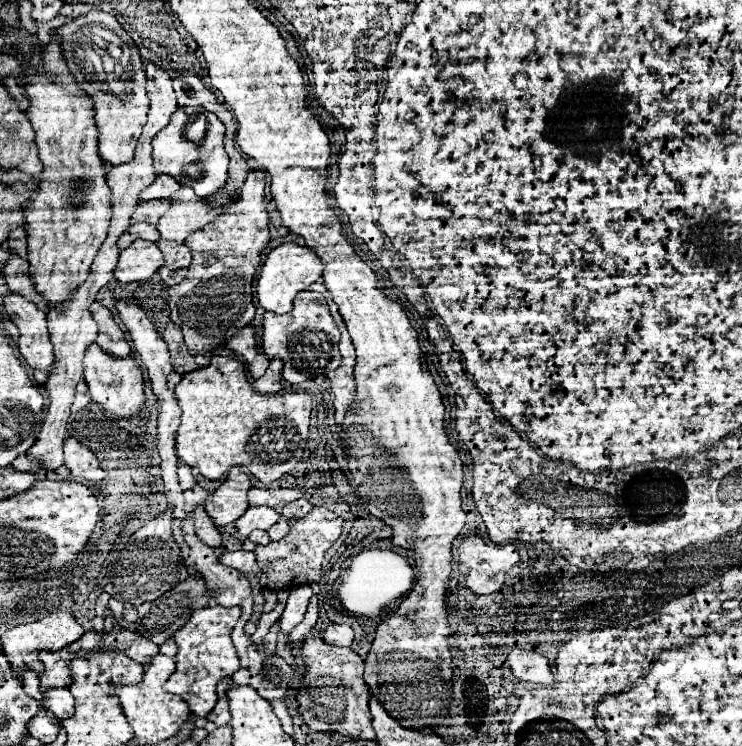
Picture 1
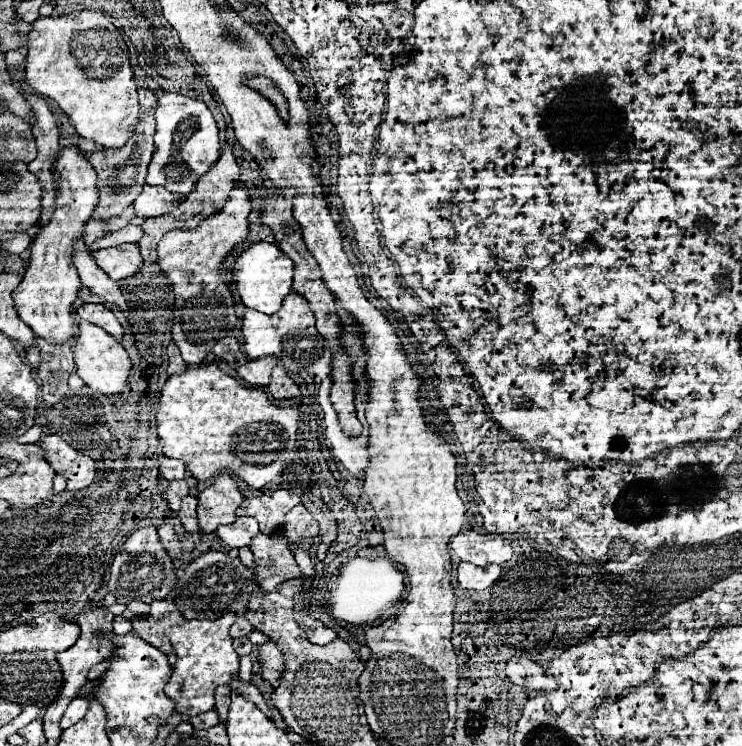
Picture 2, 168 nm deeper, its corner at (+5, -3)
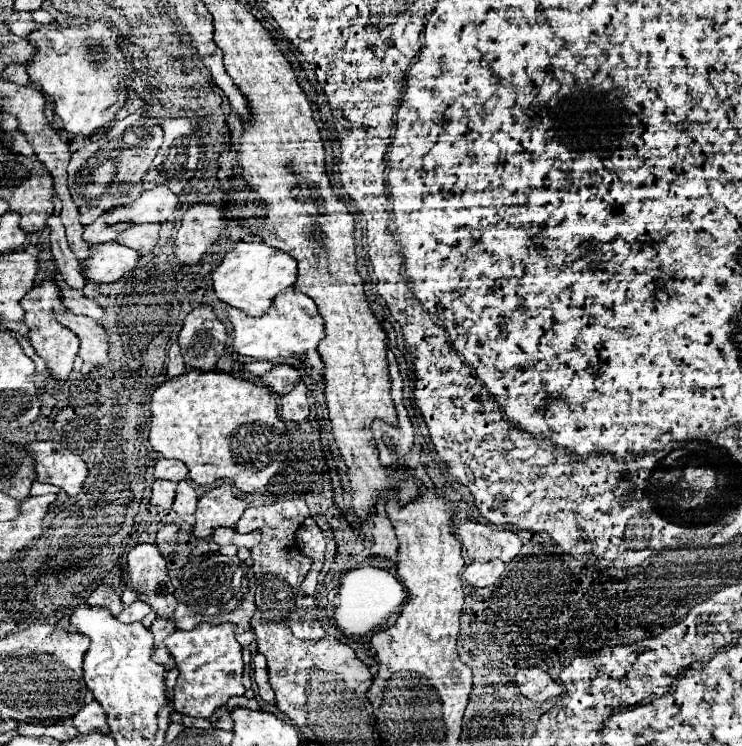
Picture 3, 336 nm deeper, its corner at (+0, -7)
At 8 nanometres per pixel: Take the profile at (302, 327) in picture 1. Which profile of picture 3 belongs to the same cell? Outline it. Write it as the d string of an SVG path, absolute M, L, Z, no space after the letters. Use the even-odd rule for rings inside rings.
M286 291L284 295L278 295L272 311L262 317L248 317L244 311L228 307L228 321L234 329L234 351L260 361L304 355L310 349L318 349L318 343L324 339L324 319L320 317L314 301L298 291Z

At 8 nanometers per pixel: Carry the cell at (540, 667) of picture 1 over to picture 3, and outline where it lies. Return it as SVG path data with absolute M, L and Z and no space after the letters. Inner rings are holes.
M538 667L520 669L514 679L516 679L520 693L536 703L544 703L546 699L562 693L562 687L556 681L552 681L552 677Z

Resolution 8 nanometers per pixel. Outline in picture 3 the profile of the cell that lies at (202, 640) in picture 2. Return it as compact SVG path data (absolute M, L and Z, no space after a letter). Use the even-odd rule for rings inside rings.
M198 623L190 631L174 631L164 645L176 661L180 671L176 687L174 687L174 711L192 717L210 717L216 707L226 705L226 701L234 695L244 695L242 685L242 647L236 641L234 627L230 623L210 625Z

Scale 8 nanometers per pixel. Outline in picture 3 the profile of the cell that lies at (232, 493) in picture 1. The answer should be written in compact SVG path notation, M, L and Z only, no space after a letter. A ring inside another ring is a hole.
M222 483L220 487L214 487L200 497L192 533L200 539L208 539L218 527L234 527L246 507L248 503L234 493L232 485Z

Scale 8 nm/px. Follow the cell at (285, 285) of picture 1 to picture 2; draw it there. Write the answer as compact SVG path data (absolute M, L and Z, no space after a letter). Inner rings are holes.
M253 243L249 245L233 263L233 283L235 289L239 291L239 297L243 301L245 307L257 309L261 313L273 315L275 311L279 311L281 301L285 299L285 295L291 293L291 283L293 283L293 261L279 251L277 245L273 243Z

